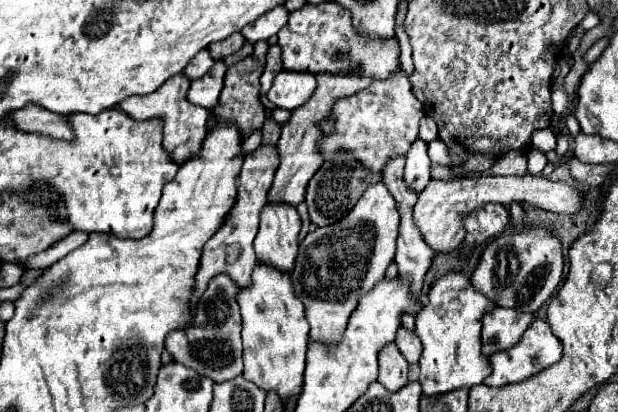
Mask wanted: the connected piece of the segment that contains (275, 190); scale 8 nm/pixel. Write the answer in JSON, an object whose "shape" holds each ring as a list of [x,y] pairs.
{"shape":[[[323,75],[323,77],[317,77],[317,83],[319,83],[317,91],[311,95],[311,99],[305,105],[301,105],[299,109],[295,109],[289,123],[283,125],[281,139],[277,143],[277,149],[281,155],[281,165],[279,165],[279,169],[275,173],[275,181],[269,189],[269,199],[267,199],[269,203],[287,203],[287,205],[297,207],[299,203],[305,201],[307,183],[323,163],[323,157],[321,157],[319,147],[317,147],[317,141],[319,141],[319,137],[323,137],[323,133],[319,131],[317,123],[327,119],[331,105],[339,97],[347,97],[347,95],[357,93],[359,89],[365,89],[367,85],[371,85],[371,81],[361,79],[359,75],[339,75],[339,77]]]}

